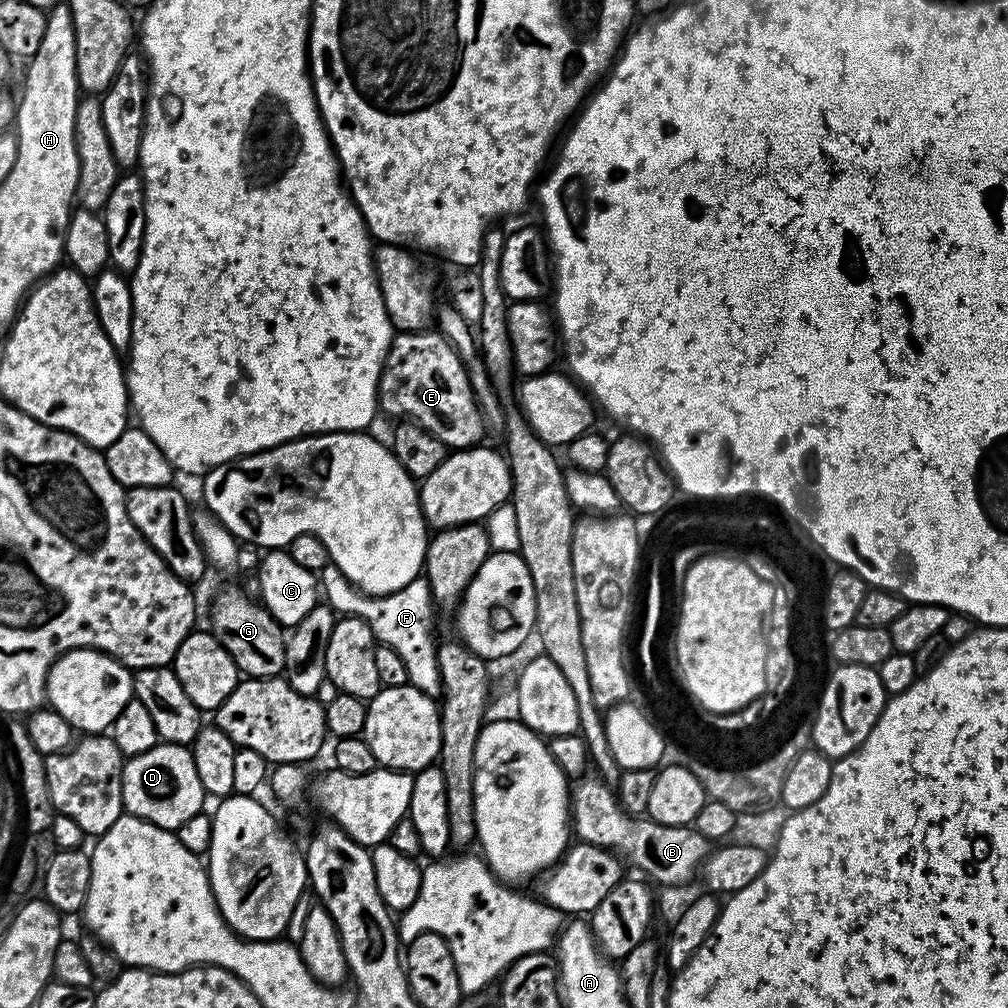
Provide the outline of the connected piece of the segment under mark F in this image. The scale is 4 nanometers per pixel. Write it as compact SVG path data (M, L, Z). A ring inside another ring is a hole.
M329 562L318 573L318 587L323 603L331 608L333 613L341 617L357 616L359 620L365 620L377 641L395 650L398 658L406 662L408 683L422 690L427 696L436 698L441 695L440 667L436 661L437 645L432 644L434 601L427 579L414 579L402 586L402 590L391 592L389 596L366 596L340 573L336 564Z

